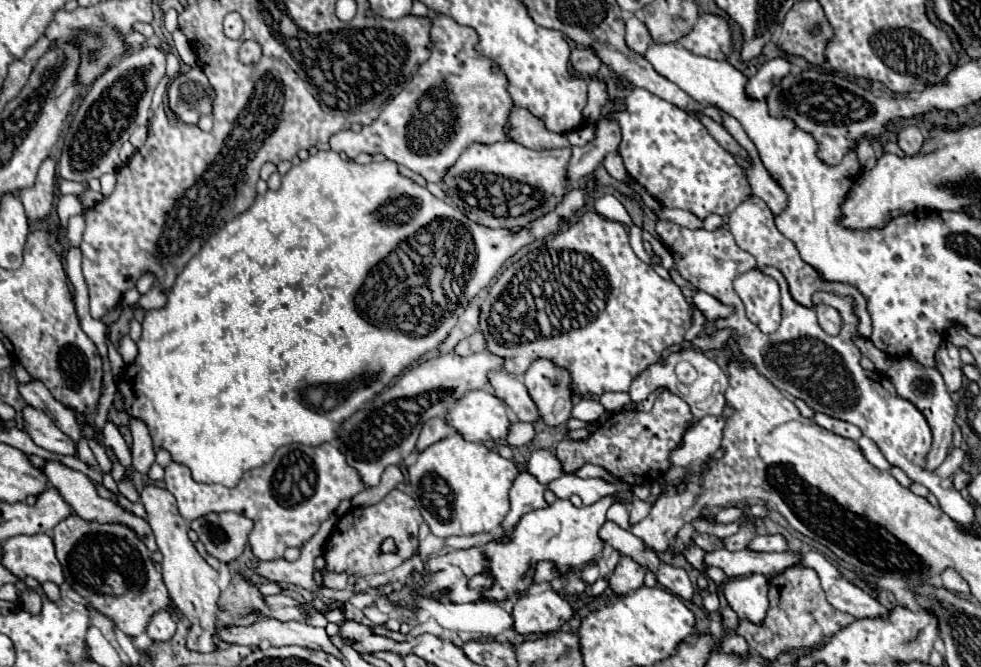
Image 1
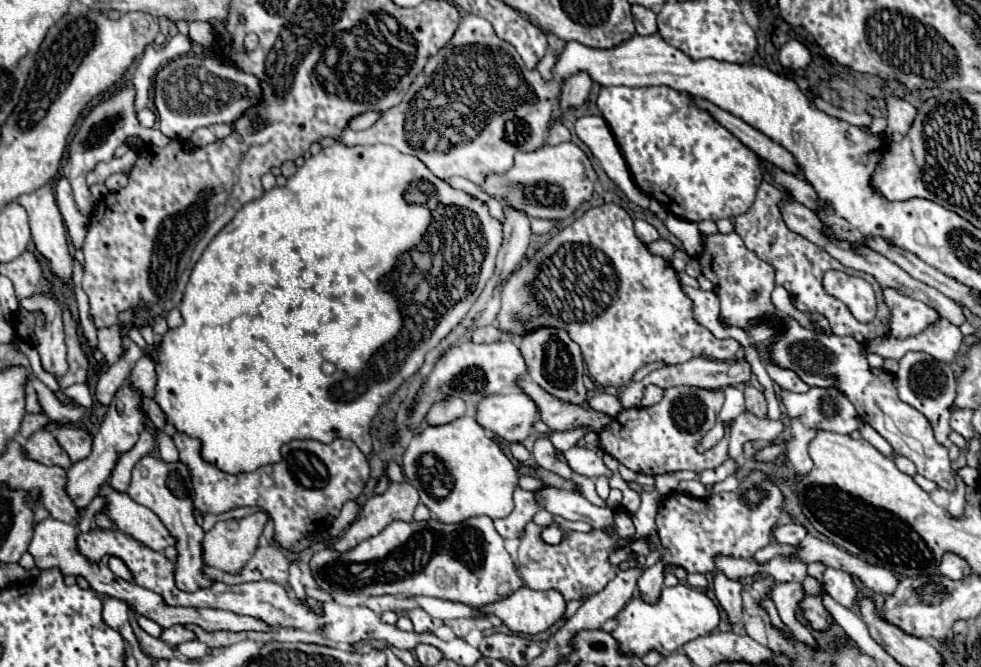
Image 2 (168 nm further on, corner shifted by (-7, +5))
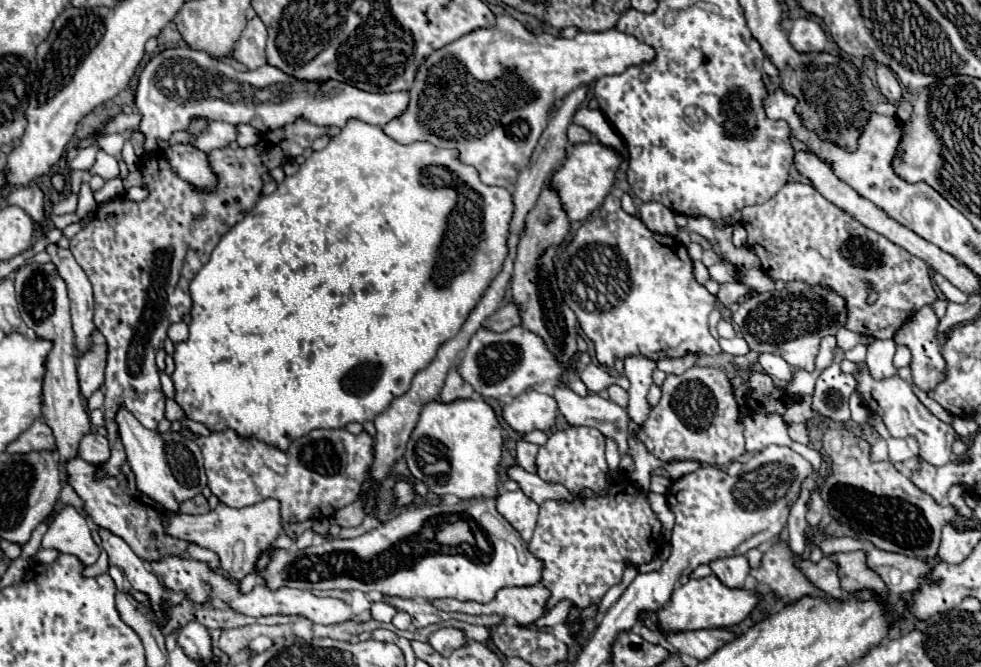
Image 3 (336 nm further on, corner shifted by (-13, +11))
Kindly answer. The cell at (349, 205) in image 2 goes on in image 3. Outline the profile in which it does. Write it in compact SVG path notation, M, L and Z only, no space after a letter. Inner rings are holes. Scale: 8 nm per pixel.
M356 119L348 121L328 147L314 151L300 165L296 175L286 177L272 195L262 195L256 201L254 209L220 239L210 261L192 279L190 337L176 343L176 369L170 375L176 389L174 401L188 419L206 425L210 431L232 429L240 437L256 437L280 451L286 451L294 439L308 435L314 429L342 429L354 421L374 421L378 413L388 409L394 397L410 389L412 377L432 361L436 349L460 331L490 281L500 273L508 253L506 239L512 209L512 197L506 189L484 185L476 169L456 161L456 153L450 149L436 149L424 141L400 145L376 125Z

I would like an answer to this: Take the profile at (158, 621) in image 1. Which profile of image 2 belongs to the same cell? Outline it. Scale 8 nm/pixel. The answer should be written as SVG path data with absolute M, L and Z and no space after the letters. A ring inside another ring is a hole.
M174 625L174 627L170 627L170 629L164 629L160 639L166 641L168 645L176 647L176 645L180 645L180 643L192 641L192 639L194 639L194 633L192 633L190 629L186 629L186 627L182 627L182 625Z

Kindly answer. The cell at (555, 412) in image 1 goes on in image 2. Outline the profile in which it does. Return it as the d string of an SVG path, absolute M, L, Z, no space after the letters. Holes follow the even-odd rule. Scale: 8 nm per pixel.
M538 327L538 331L532 331L530 335L522 335L522 339L518 339L518 345L528 365L528 377L534 383L538 383L542 389L546 389L550 395L562 401L576 405L586 403L586 389L582 383L584 361L580 347L568 337L568 331L556 327Z

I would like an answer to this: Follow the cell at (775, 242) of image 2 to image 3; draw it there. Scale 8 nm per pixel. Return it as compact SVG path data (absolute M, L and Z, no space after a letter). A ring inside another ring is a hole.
M786 183L766 203L744 207L742 225L748 233L748 247L756 253L756 257L762 263L762 269L768 273L772 281L786 281L786 283L804 281L812 287L820 285L836 291L846 301L846 319L848 319L846 327L854 333L868 335L874 339L890 339L904 325L904 321L912 317L912 313L938 299L928 275L928 265L922 259L910 255L906 249L894 245L880 233L852 219L848 213L844 213L834 203L824 199L812 185ZM864 281L872 281L876 291L880 293L876 305L866 305L866 287L862 285Z

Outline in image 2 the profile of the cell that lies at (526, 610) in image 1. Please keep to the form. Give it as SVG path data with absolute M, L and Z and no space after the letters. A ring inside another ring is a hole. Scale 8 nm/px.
M520 587L518 591L514 591L506 599L498 599L494 603L482 605L478 611L482 615L496 615L514 633L536 635L536 633L546 631L548 627L552 627L558 619L562 619L564 609L566 609L566 601L558 591L554 591L554 589L550 589L550 591L534 591L534 589L528 589L528 587Z

